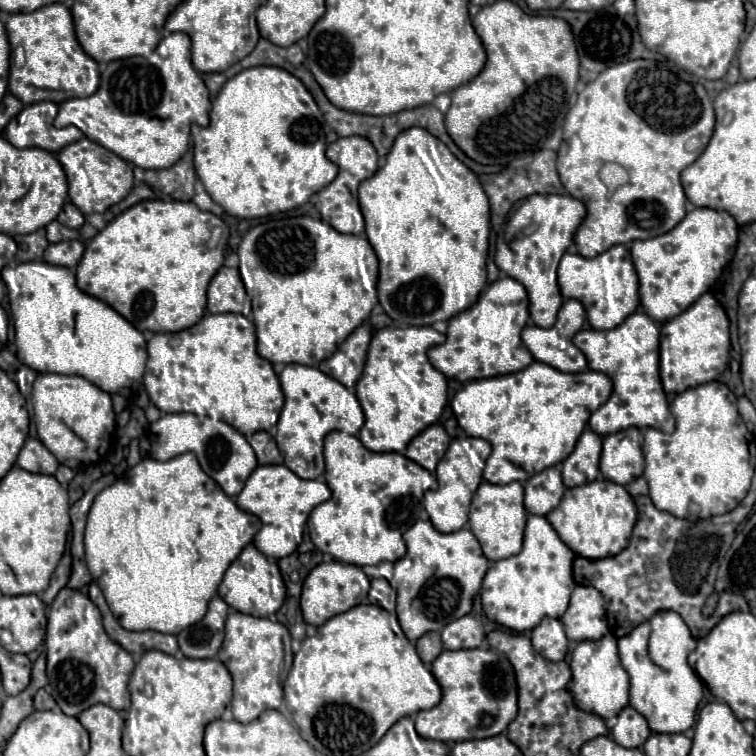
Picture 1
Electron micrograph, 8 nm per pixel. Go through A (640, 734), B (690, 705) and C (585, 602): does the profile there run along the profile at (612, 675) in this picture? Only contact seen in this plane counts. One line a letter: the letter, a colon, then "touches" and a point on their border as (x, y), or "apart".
A: touches (621, 709)
B: touches (624, 669)
C: touches (591, 639)

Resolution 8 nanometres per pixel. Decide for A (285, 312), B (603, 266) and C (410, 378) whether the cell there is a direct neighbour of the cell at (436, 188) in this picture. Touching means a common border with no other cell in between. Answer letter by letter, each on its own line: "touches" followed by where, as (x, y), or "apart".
A: touches (379, 267)
B: apart
C: touches (412, 325)

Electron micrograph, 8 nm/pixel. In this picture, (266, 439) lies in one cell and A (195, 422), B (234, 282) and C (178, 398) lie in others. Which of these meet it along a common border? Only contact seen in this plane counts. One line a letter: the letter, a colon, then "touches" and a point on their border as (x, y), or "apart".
A: touches (253, 451)
B: apart
C: touches (259, 430)

